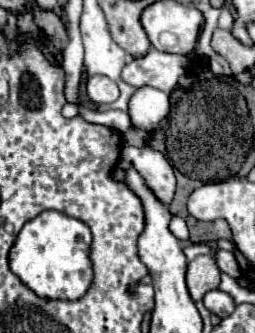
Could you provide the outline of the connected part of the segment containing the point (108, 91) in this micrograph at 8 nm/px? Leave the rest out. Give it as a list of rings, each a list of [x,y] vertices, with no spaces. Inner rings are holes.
[[[92,75],[88,79],[88,97],[92,103],[96,103],[96,105],[112,103],[118,99],[118,95],[120,95],[118,85],[112,79],[108,79],[104,75]]]

